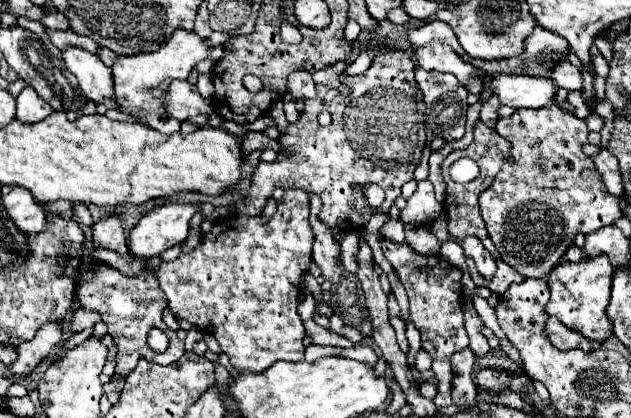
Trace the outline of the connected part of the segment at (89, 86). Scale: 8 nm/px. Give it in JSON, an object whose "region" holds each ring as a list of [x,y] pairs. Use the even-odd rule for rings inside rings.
{"region":[[[68,46],[62,50],[62,60],[66,68],[78,78],[80,90],[94,102],[102,102],[106,108],[116,108],[112,92],[112,72],[96,56],[78,46]]]}

